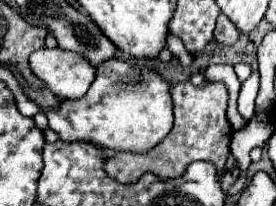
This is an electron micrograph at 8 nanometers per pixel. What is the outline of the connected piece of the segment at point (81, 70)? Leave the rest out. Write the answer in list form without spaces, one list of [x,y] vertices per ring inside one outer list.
[[[59,47],[31,53],[29,65],[45,87],[63,101],[83,97],[95,77],[95,67],[77,53],[67,53]]]

